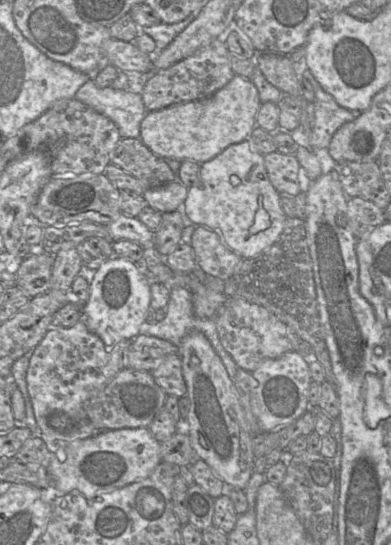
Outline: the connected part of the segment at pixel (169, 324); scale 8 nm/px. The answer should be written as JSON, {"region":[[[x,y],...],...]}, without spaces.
{"region":[[[171,287],[165,318],[154,325],[148,323],[146,335],[167,340],[178,347],[191,331],[200,331],[207,337],[233,381],[238,366],[219,339],[215,319],[198,318],[193,312],[192,292],[185,287]]]}

